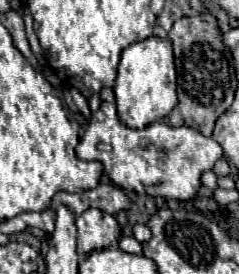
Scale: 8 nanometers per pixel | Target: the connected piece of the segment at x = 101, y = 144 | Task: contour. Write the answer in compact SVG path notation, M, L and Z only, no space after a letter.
M103 102L101 108L93 112L75 154L81 160L101 162L105 176L125 190L175 202L197 200L203 172L211 170L213 164L223 158L221 146L213 138L203 136L197 128L173 128L165 122L153 122L141 130L129 128L119 120L115 104L109 102Z

